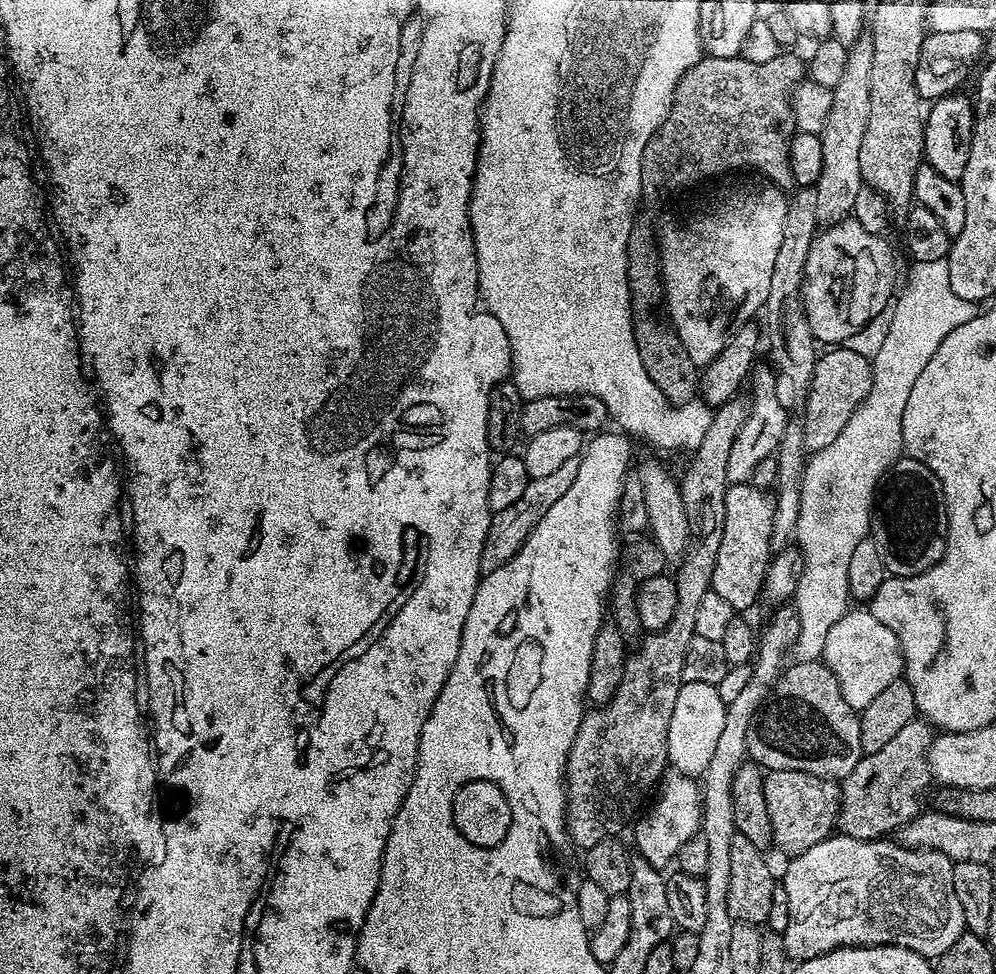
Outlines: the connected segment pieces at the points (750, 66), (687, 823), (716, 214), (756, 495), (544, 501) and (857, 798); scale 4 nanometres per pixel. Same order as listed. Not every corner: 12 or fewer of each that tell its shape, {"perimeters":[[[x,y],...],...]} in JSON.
{"perimeters":[[[705,55],[678,82],[680,104],[753,117],[761,173],[793,183],[792,93],[806,64]],[[665,771],[652,809],[635,821],[636,848],[658,869],[701,831],[693,777]],[[788,200],[658,232],[668,319],[709,364],[763,309]],[[751,482],[726,494],[711,591],[737,613],[761,599],[775,499]],[[579,459],[529,480],[493,512],[481,573],[510,562],[542,514],[570,490]],[[906,722],[840,784],[843,835],[879,840],[922,811],[933,725]]]}

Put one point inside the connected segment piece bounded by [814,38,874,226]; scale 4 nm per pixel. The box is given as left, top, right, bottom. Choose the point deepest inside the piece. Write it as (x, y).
(838, 187)

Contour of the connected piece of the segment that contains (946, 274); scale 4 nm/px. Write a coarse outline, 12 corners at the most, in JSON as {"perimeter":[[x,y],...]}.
{"perimeter":[[947,260],[915,262],[872,385],[811,453],[791,655],[823,657],[850,557],[901,459],[910,386],[978,314]]}

